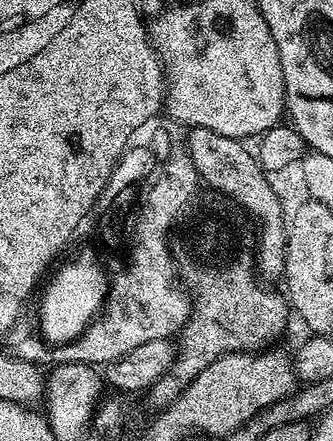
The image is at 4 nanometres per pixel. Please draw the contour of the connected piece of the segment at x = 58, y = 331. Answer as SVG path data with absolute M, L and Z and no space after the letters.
M89 245L67 262L51 279L39 305L39 331L42 340L51 346L75 341L100 312L106 300L108 288L101 281L101 265L98 252Z

